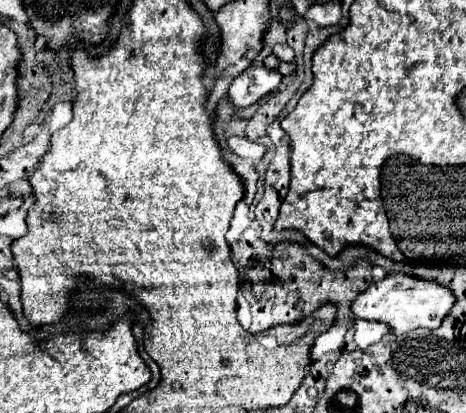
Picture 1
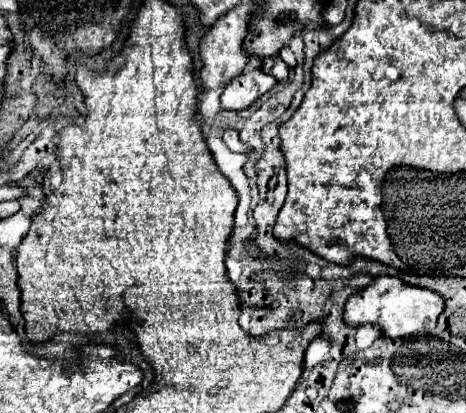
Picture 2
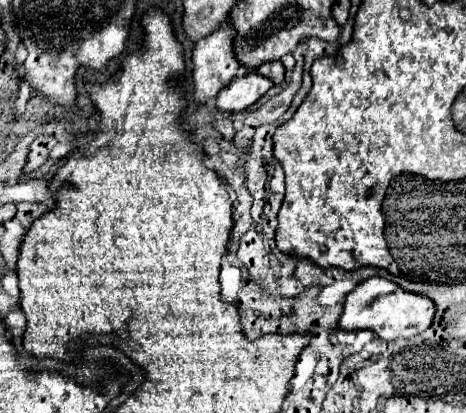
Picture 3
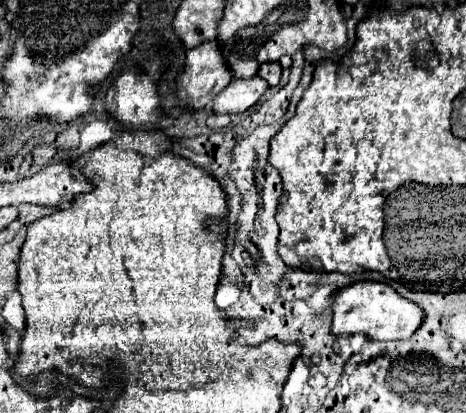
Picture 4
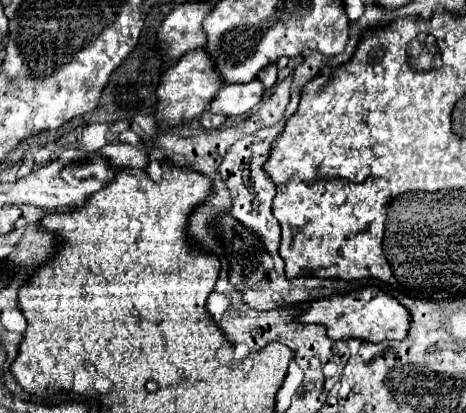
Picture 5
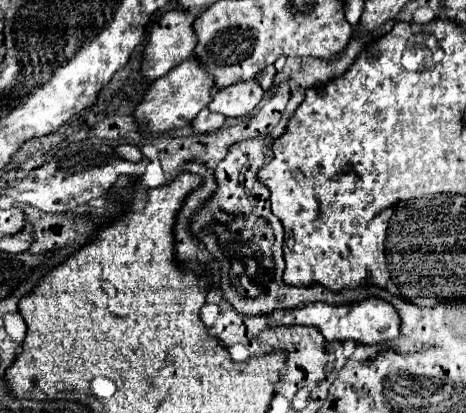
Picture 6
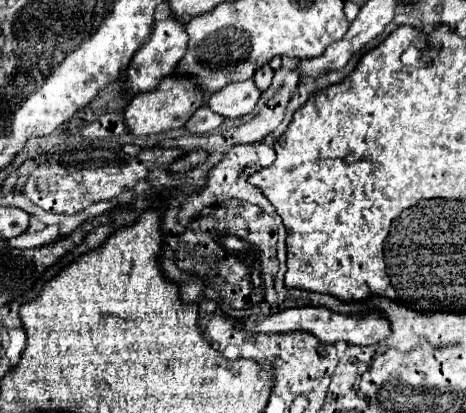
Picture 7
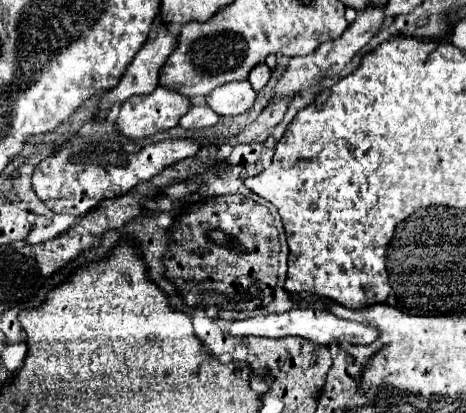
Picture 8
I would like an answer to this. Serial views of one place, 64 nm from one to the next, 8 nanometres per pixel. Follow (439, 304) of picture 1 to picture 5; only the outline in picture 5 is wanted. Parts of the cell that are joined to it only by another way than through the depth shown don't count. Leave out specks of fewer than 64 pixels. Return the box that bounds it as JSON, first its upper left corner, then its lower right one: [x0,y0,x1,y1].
[296,288,410,342]

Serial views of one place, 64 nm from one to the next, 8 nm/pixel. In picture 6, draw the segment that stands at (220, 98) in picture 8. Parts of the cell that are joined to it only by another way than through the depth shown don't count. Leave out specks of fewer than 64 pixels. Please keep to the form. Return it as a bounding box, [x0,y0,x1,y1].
[208,80,264,118]

